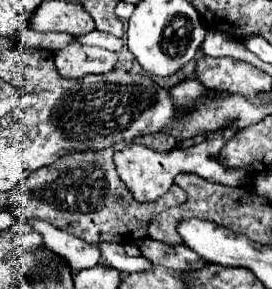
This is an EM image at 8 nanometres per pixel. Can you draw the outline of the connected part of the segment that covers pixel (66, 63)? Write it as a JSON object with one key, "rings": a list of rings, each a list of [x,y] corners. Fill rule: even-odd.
{"rings":[[[76,39],[68,47],[54,53],[58,73],[66,79],[78,79],[90,73],[106,73],[116,65],[116,53],[108,53],[100,47],[84,47]]]}

